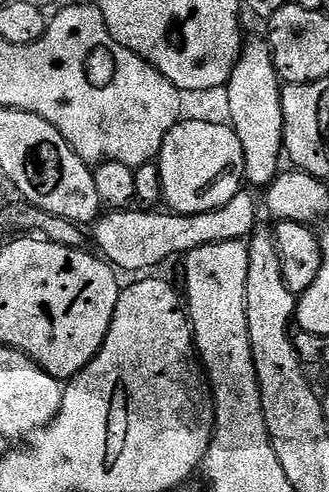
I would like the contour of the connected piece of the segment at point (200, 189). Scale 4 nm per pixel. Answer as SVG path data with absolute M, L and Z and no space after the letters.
M182 119L165 136L161 147L161 192L176 215L190 216L227 206L243 190L245 159L243 142L228 123Z

